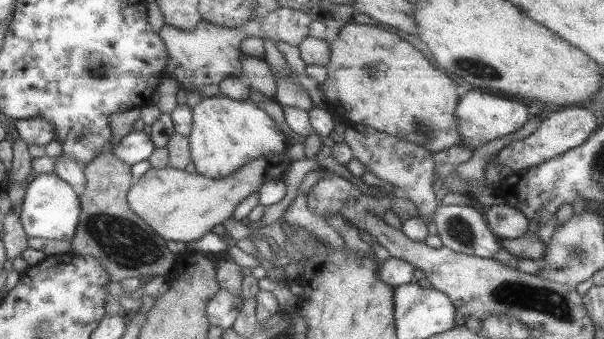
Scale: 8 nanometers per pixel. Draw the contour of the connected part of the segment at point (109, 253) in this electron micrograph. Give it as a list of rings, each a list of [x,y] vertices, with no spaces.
[[[106,150],[89,161],[84,171],[86,185],[84,193],[79,195],[82,209],[70,252],[96,257],[110,275],[110,282],[120,282],[127,277],[148,280],[167,275],[176,265],[177,254],[129,206],[127,195],[135,180],[131,165]]]

